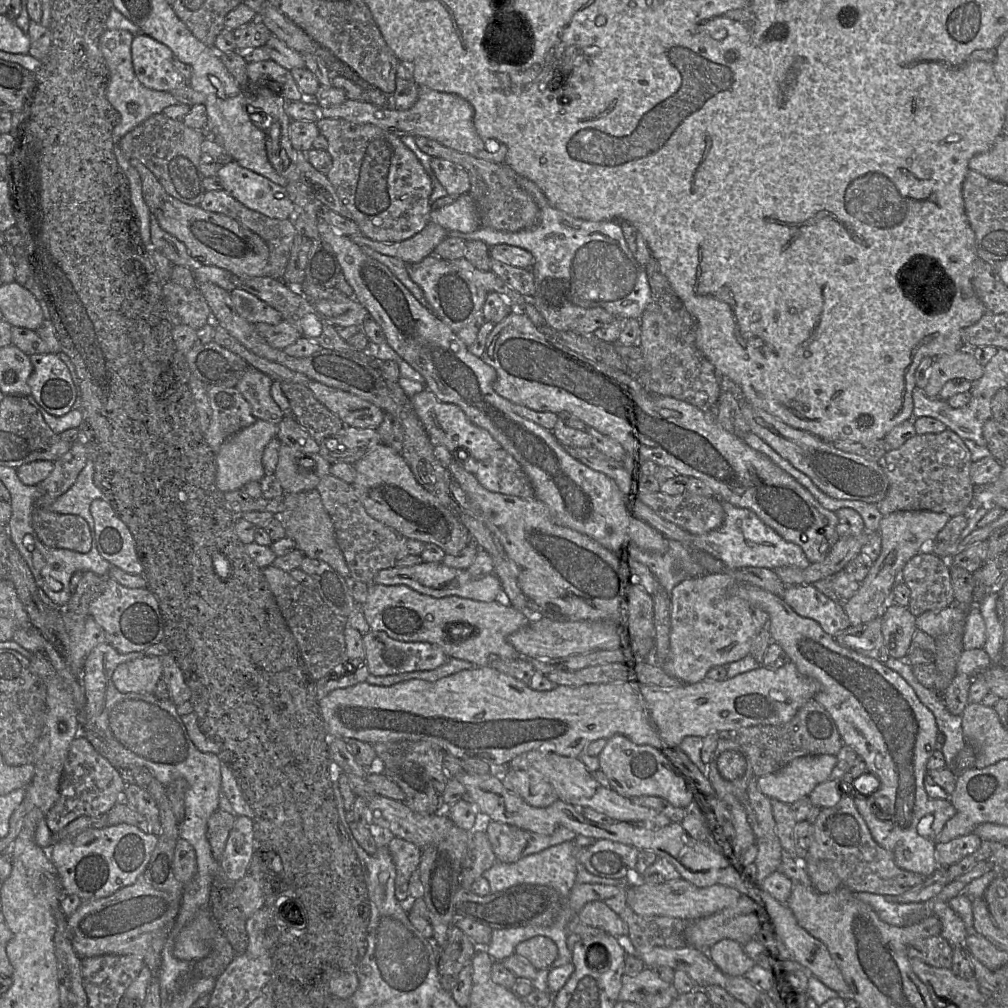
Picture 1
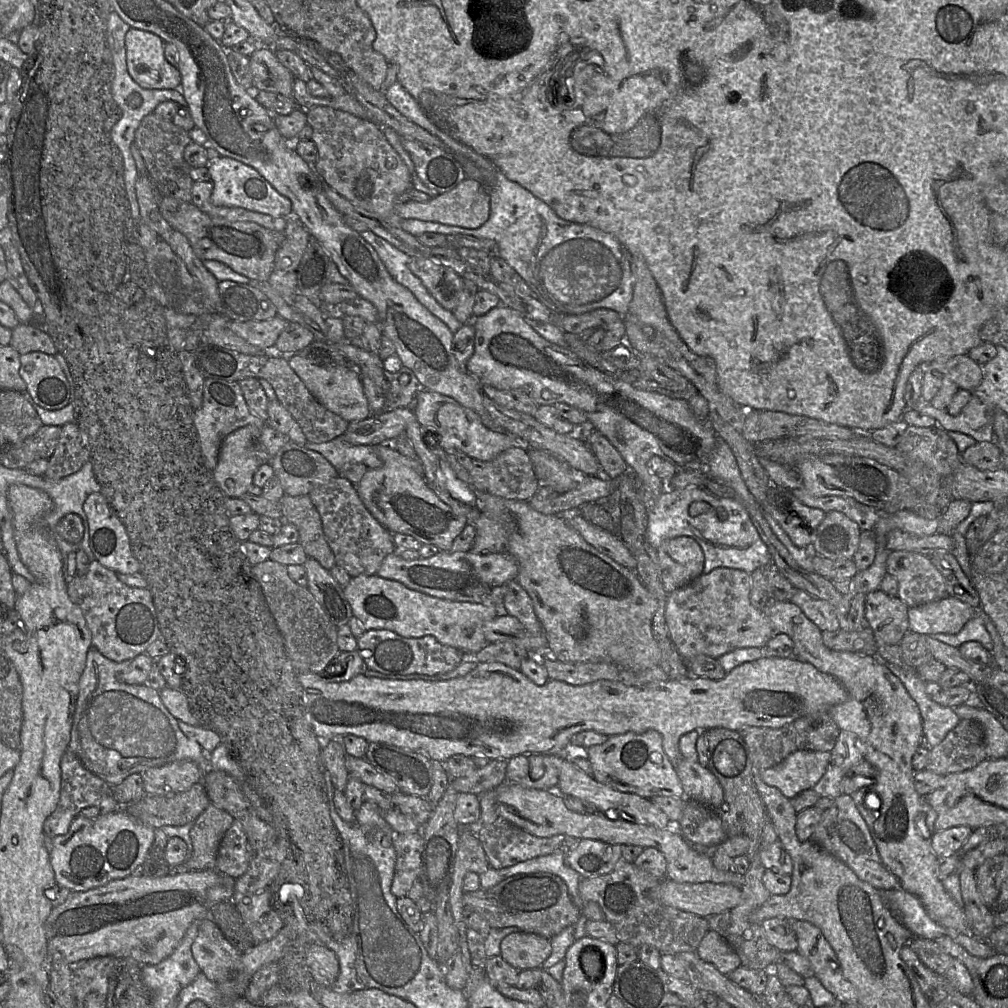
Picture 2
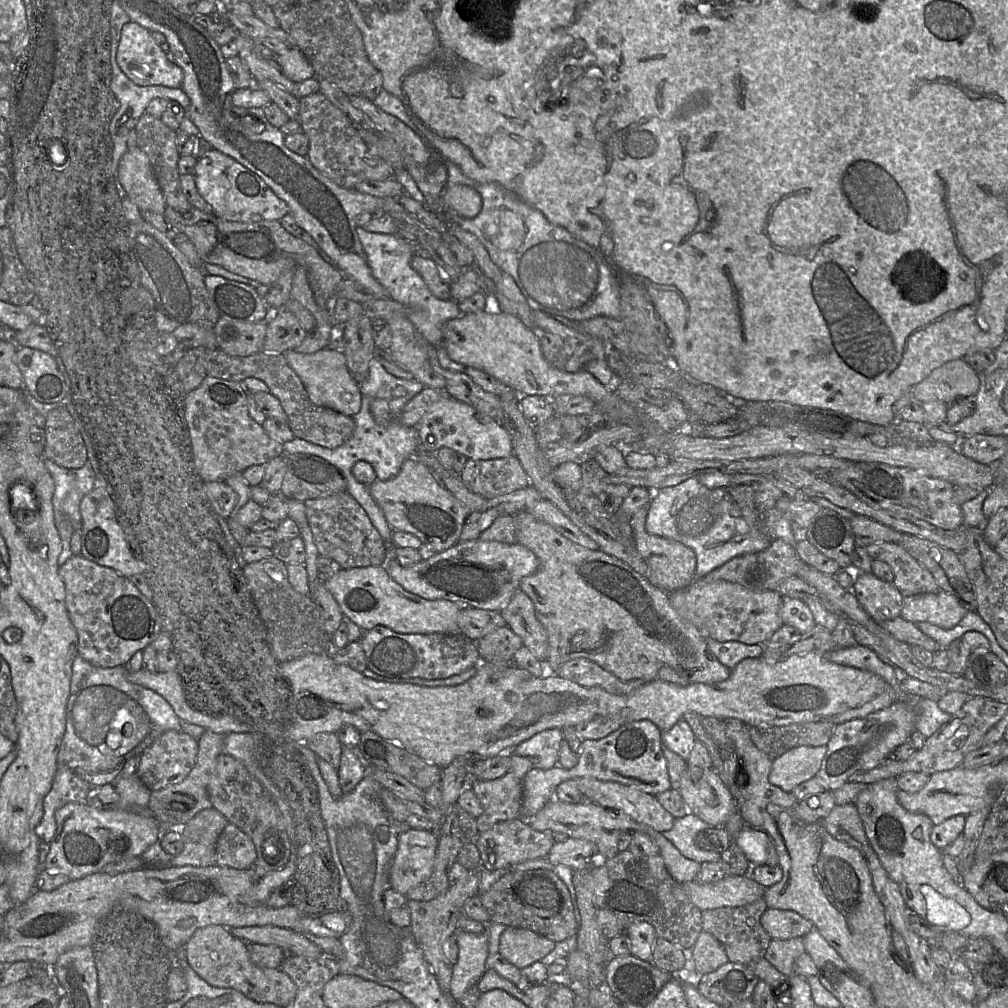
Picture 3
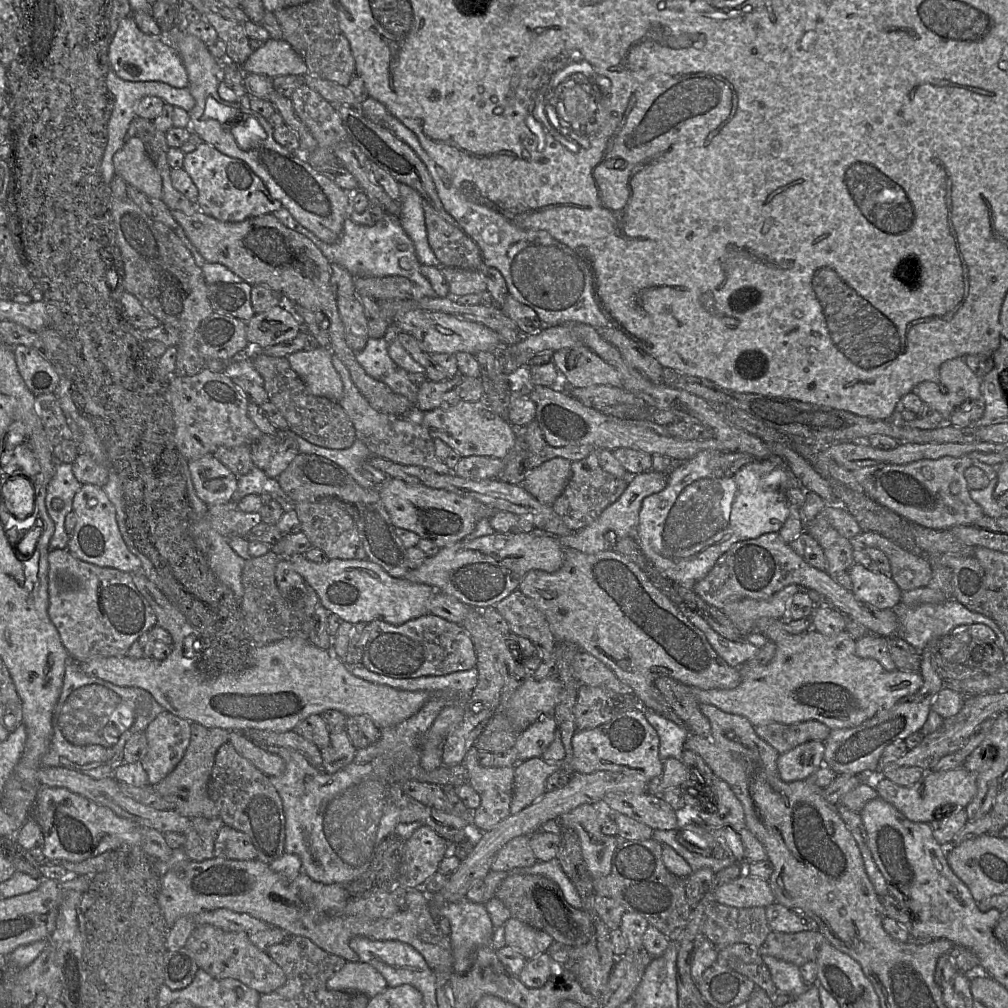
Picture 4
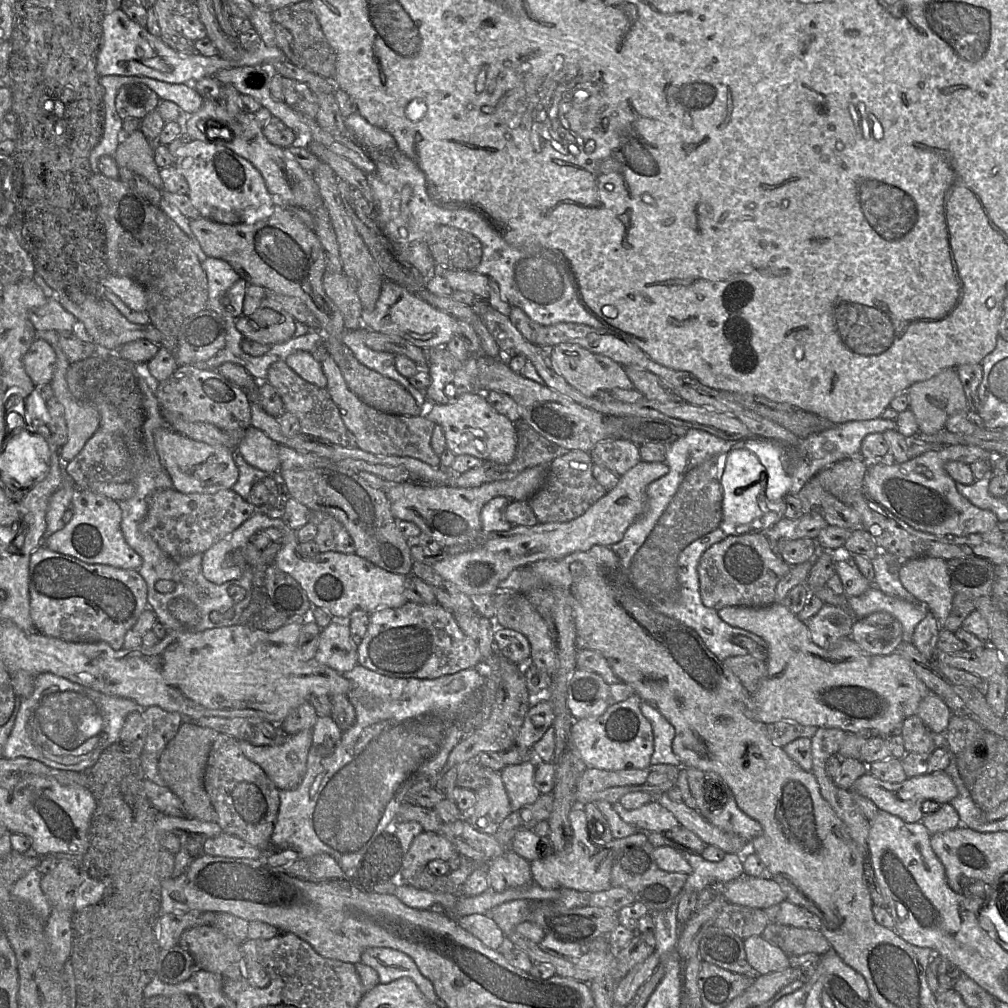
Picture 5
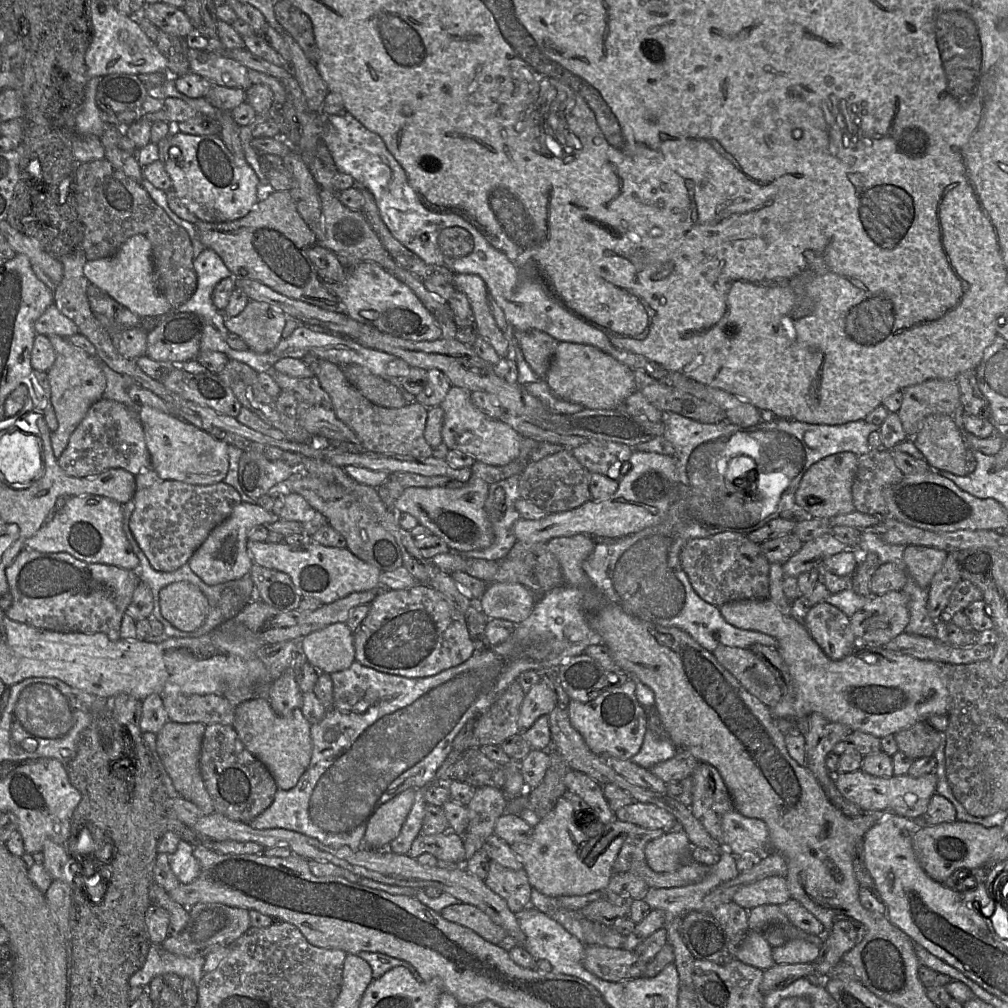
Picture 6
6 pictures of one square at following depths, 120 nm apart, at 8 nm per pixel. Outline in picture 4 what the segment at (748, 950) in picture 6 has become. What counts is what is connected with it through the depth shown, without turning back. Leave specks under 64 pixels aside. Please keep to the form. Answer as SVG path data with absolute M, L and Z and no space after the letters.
M762 955L762 959L768 967L771 978L779 992L794 998L807 990L808 985L803 981L798 966L769 955Z

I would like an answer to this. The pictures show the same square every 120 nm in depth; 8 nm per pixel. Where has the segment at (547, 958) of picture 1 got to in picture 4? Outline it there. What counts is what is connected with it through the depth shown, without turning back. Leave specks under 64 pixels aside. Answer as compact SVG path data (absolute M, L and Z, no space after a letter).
M516 918L504 925L506 946L520 952L527 960L547 952L554 939L544 931L533 928Z

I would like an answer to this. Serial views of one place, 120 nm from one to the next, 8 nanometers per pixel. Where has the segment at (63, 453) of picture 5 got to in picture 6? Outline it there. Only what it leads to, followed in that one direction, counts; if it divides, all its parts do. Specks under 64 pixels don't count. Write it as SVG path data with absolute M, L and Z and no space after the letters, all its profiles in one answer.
M56 334L48 335L55 351L55 362L47 371L51 389L51 402L58 420L58 428L51 433L53 453L58 459L68 445L70 436L86 416L89 408L103 397L106 377L97 356L90 356L82 349Z

